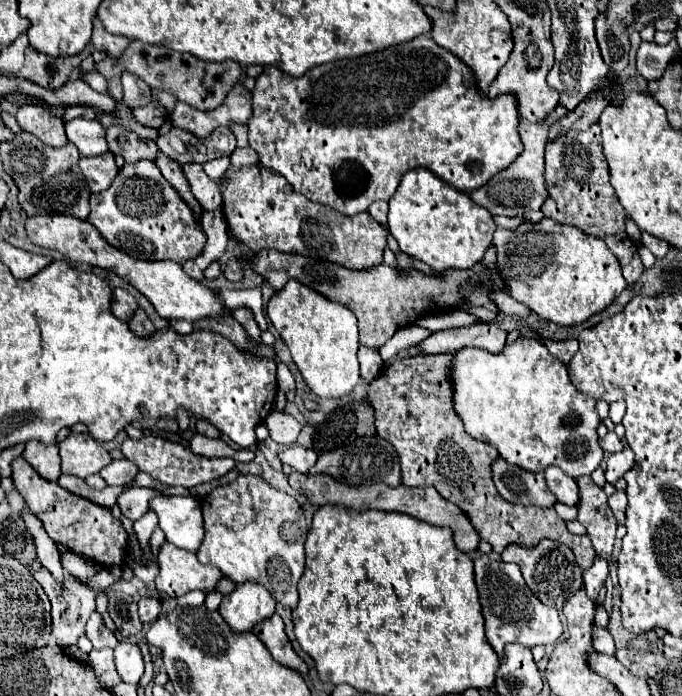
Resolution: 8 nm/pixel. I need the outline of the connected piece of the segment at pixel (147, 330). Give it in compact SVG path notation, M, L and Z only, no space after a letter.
M137 309L137 311L133 313L133 317L131 317L131 321L127 321L127 323L129 323L131 331L133 331L133 333L137 333L137 335L141 335L141 337L151 335L151 333L155 331L155 327L153 327L151 319L147 317L147 313L145 313L143 309Z

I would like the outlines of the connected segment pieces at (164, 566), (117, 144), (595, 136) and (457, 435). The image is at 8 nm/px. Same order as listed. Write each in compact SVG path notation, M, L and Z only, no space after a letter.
M167 541L161 547L157 563L161 567L155 581L157 591L173 599L179 599L193 589L211 593L223 579L223 573L215 565L201 565L195 553L179 549Z
M107 129L107 143L109 151L123 155L127 163L135 163L139 159L155 159L157 155L155 141L139 139L139 135L129 129Z
M595 123L587 131L567 131L561 133L557 139L547 143L545 149L547 159L547 173L545 179L549 181L549 199L541 207L545 217L551 217L565 225L575 225L589 233L591 237L599 237L607 243L613 255L619 259L623 267L623 277L629 285L633 285L641 273L645 271L637 247L629 241L625 233L625 209L621 207L615 189L609 183L609 167L605 155L601 151L601 129Z
M451 353L395 359L371 383L367 393L369 403L375 407L377 435L387 439L401 457L403 485L435 487L445 499L469 513L475 529L495 553L501 553L517 541L529 547L547 537L565 543L575 553L577 565L589 569L595 561L595 549L587 535L573 535L553 507L549 507L547 513L535 513L533 507L509 503L497 493L491 481L491 461L495 461L499 453L489 443L475 441L465 433L453 409L451 363Z

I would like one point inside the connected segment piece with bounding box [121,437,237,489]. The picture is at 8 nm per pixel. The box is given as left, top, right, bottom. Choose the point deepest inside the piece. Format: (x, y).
(172, 464)

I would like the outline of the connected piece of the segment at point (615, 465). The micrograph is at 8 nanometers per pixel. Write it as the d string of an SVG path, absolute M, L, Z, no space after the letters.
M627 447L619 453L613 453L609 455L607 459L607 469L605 469L605 475L607 475L607 481L609 483L615 483L617 479L621 479L631 467L633 467L635 459L633 459L633 451Z

